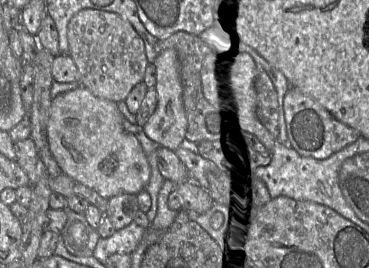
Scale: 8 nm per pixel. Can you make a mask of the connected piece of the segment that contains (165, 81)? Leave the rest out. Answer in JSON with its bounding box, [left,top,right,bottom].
[143,49,188,152]

